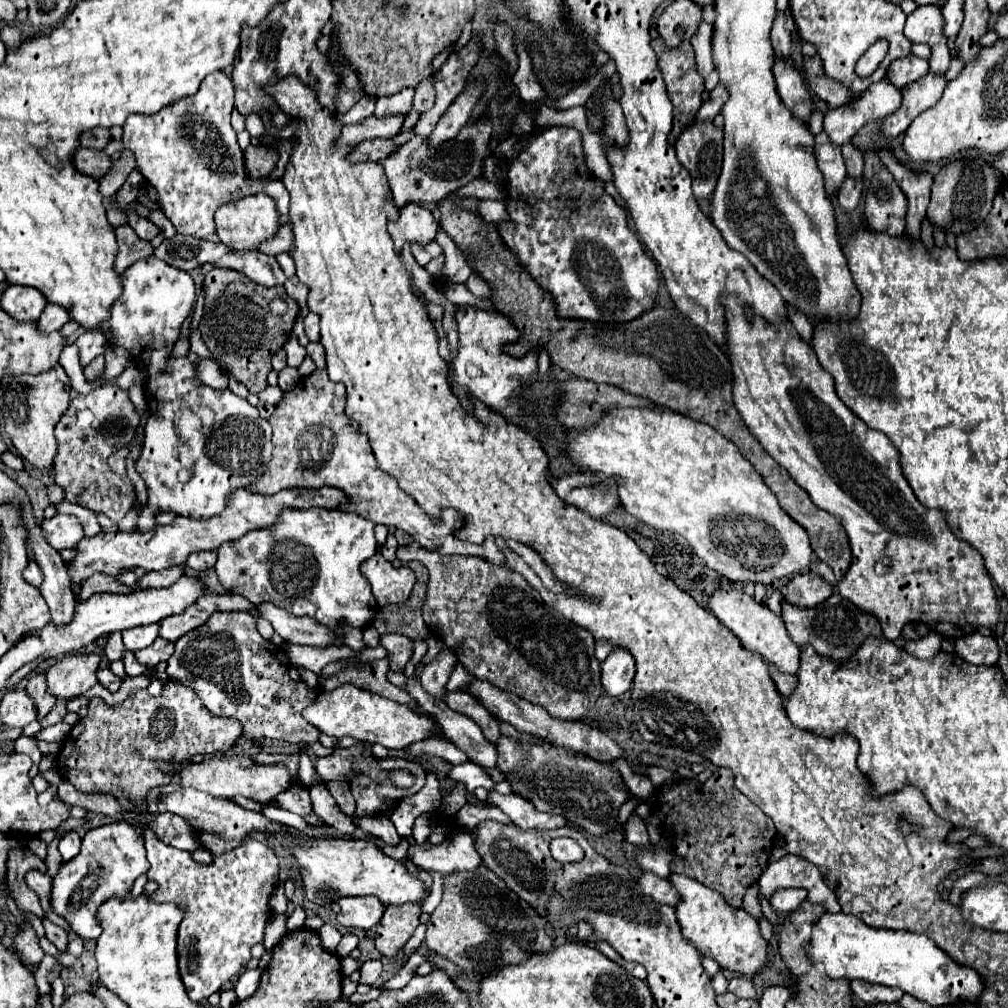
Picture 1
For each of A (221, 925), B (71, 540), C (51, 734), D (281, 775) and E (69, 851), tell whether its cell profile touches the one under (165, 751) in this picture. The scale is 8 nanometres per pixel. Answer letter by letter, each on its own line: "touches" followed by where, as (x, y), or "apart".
A: touches (136, 803)
B: apart
C: touches (66, 735)
D: touches (169, 761)
E: apart

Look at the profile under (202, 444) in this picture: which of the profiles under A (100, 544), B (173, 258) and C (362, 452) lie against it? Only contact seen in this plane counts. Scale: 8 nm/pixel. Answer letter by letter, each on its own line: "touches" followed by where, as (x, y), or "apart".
A: touches (213, 514)
B: touches (171, 264)
C: touches (271, 453)

